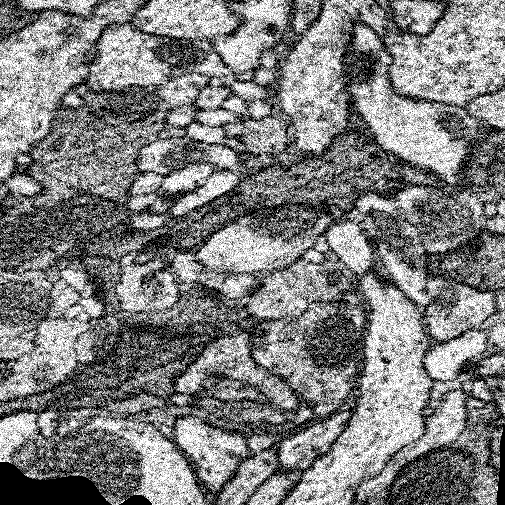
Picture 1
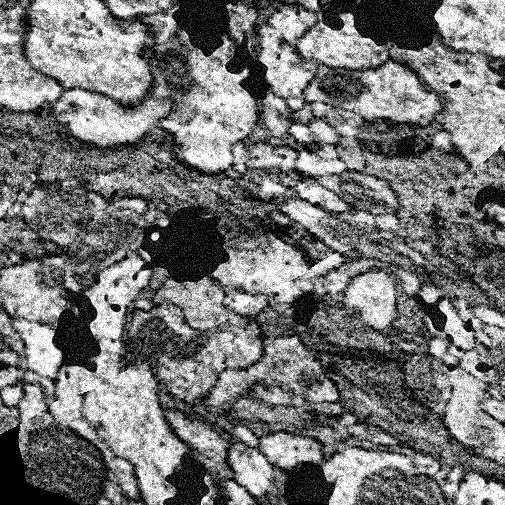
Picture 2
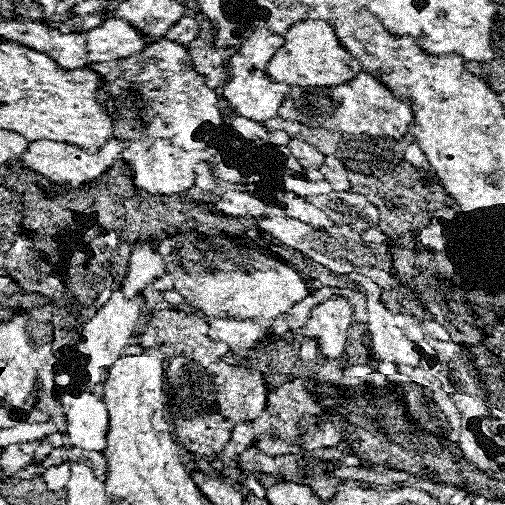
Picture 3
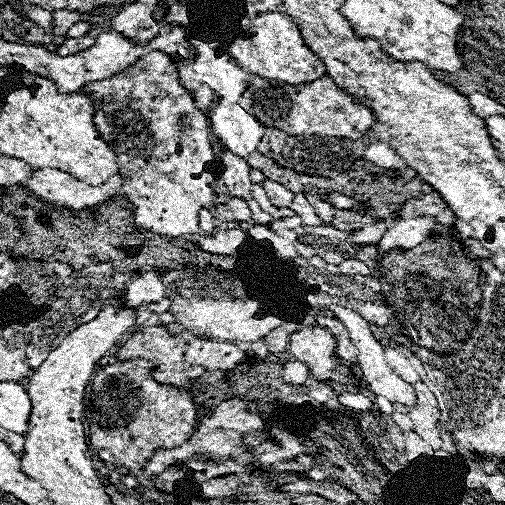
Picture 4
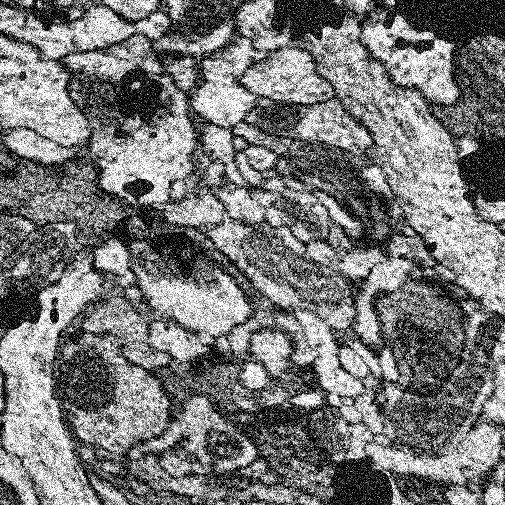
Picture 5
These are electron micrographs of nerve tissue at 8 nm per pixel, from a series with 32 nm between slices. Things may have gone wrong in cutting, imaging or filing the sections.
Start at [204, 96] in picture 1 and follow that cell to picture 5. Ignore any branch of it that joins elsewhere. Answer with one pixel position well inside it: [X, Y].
[263, 160]

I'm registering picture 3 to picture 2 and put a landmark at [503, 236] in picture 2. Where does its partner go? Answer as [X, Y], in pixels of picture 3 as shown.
[437, 255]

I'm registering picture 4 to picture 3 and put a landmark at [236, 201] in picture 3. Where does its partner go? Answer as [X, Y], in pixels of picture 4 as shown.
[227, 241]

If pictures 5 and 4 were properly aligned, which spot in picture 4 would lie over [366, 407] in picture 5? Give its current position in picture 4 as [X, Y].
[419, 417]

